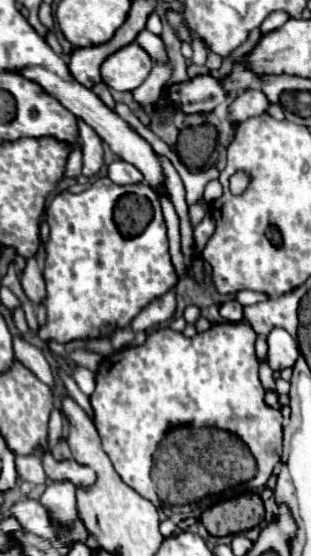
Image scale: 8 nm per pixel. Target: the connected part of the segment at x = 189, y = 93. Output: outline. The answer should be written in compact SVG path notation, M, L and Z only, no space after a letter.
M200 75L196 79L192 79L190 83L184 85L174 85L170 89L170 103L182 103L182 111L184 113L210 113L216 105L220 105L222 101L226 101L226 93L220 87L220 83L212 77L212 75Z

